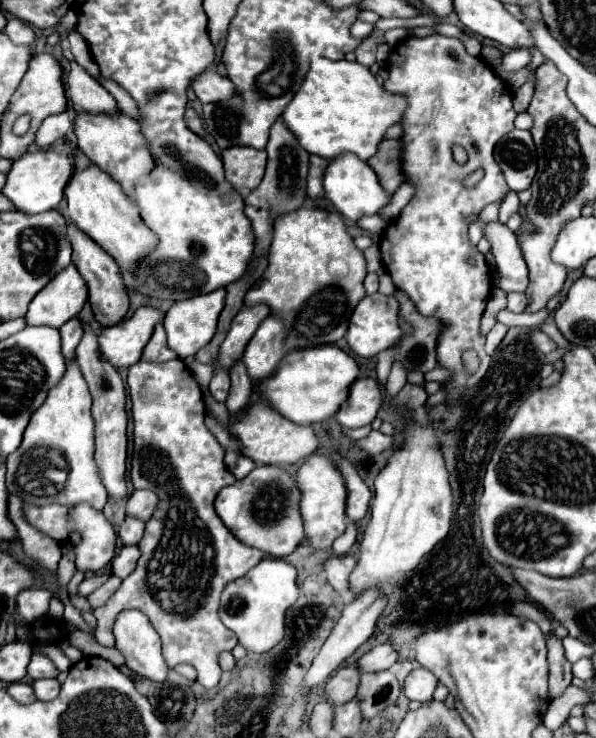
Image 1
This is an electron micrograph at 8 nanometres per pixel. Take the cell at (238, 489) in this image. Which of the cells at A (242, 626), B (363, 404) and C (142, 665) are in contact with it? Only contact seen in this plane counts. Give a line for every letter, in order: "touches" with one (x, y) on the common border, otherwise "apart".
A: touches (274, 556)
B: apart
C: apart

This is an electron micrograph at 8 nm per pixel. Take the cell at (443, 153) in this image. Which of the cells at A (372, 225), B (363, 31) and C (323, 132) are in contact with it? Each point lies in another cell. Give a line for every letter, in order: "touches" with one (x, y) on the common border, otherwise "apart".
A: touches (385, 230)
B: apart
C: touches (398, 94)

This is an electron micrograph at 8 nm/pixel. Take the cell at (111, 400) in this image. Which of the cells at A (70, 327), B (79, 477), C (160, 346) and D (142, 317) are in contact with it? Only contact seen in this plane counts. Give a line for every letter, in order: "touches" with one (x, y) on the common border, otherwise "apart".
A: touches (79, 341)
B: touches (93, 426)
C: apart
D: touches (104, 356)

